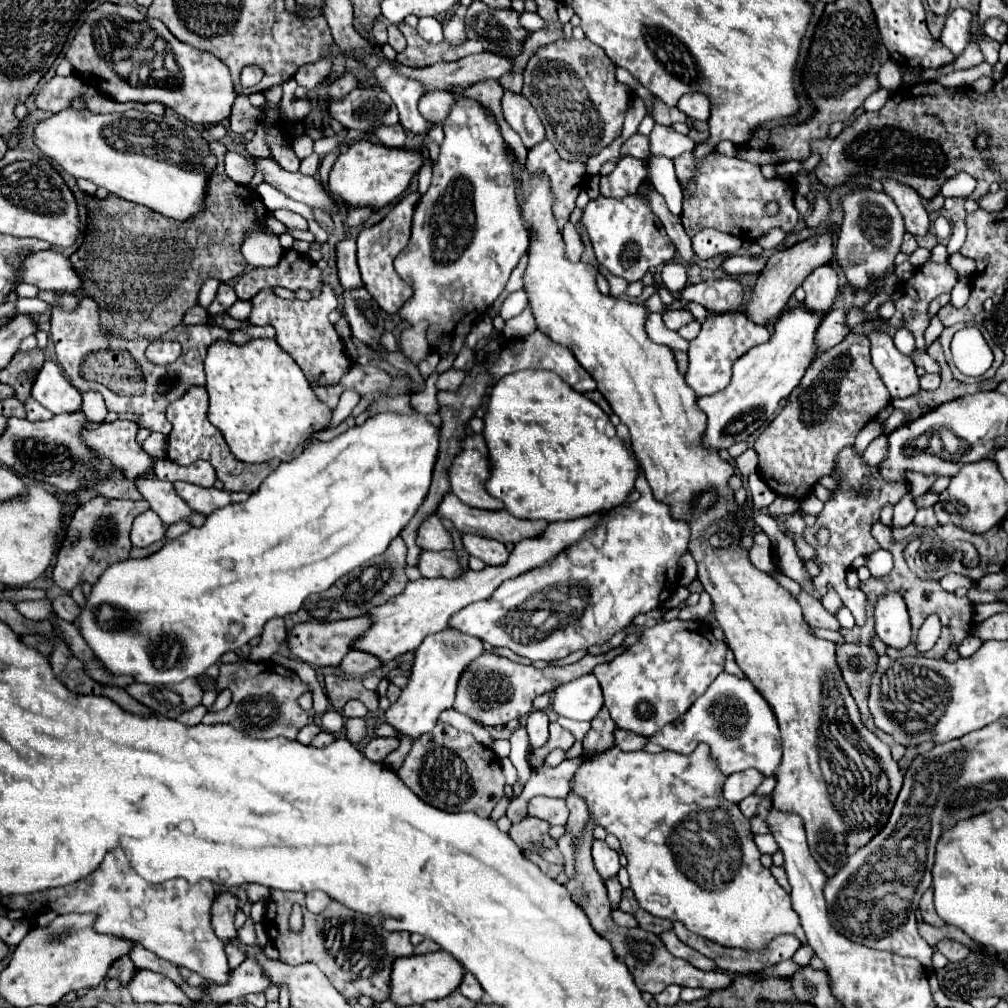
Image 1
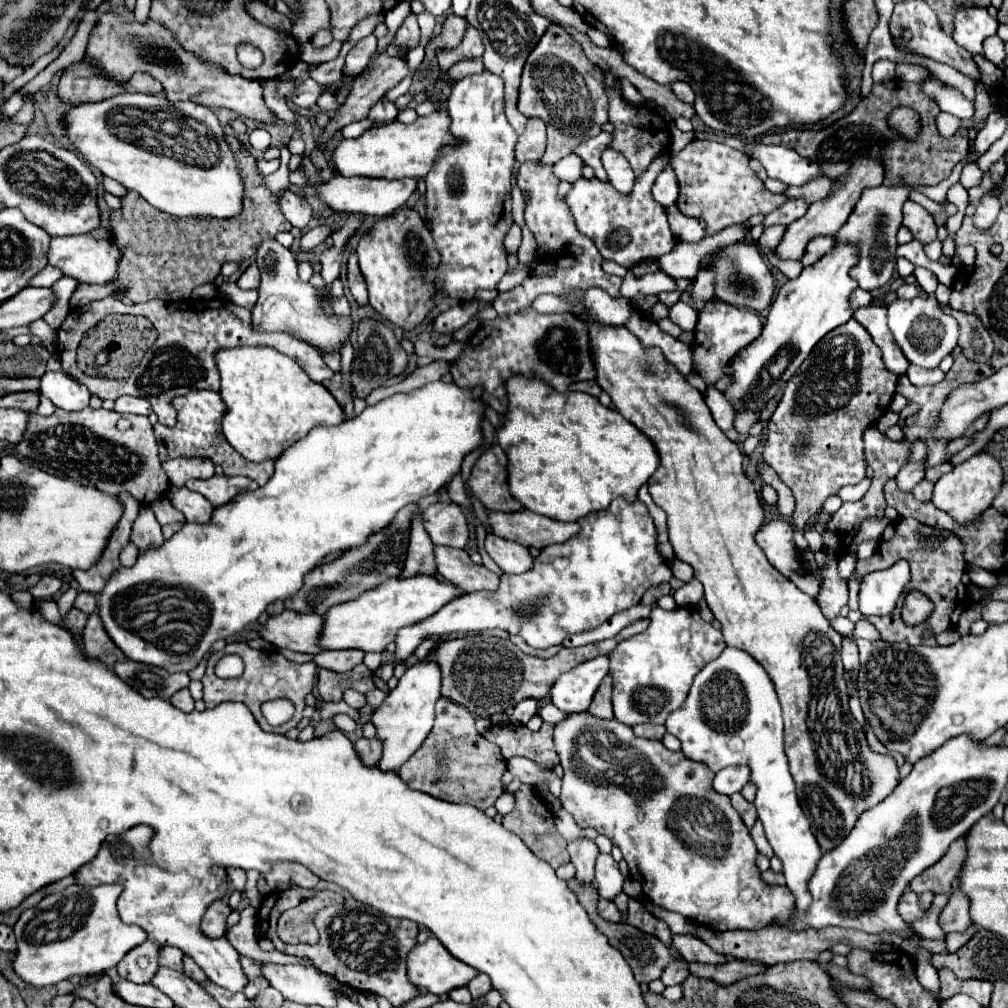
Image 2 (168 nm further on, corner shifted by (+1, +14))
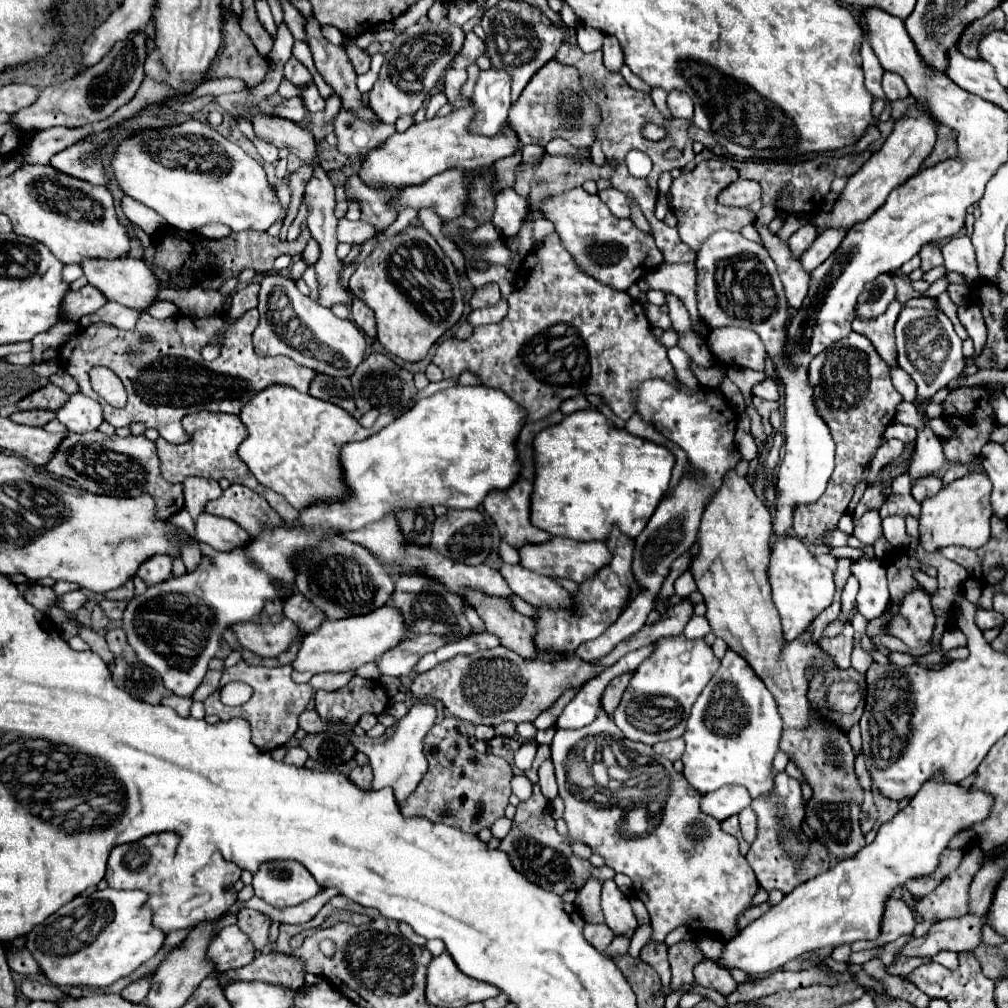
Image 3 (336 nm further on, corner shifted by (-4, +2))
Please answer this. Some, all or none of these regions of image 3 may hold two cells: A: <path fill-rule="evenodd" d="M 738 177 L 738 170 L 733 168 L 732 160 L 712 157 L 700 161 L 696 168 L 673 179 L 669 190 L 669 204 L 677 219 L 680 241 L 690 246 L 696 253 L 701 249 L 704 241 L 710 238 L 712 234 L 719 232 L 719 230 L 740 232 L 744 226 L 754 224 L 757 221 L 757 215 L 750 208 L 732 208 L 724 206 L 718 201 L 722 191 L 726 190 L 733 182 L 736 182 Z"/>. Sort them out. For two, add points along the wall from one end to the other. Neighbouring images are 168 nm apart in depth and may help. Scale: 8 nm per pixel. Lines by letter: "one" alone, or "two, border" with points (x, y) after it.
A: one

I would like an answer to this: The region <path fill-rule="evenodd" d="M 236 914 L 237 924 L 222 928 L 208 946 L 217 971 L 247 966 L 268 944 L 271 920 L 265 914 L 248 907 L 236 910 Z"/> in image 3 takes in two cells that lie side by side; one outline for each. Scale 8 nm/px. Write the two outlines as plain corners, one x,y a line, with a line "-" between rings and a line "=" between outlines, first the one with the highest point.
248,907
236,910
236,914
240,931
250,937
256,952
261,951
268,944
271,920
259,910
=
237,924
226,926
216,933
208,946
208,954
217,971
232,970
247,966
257,954
245,932

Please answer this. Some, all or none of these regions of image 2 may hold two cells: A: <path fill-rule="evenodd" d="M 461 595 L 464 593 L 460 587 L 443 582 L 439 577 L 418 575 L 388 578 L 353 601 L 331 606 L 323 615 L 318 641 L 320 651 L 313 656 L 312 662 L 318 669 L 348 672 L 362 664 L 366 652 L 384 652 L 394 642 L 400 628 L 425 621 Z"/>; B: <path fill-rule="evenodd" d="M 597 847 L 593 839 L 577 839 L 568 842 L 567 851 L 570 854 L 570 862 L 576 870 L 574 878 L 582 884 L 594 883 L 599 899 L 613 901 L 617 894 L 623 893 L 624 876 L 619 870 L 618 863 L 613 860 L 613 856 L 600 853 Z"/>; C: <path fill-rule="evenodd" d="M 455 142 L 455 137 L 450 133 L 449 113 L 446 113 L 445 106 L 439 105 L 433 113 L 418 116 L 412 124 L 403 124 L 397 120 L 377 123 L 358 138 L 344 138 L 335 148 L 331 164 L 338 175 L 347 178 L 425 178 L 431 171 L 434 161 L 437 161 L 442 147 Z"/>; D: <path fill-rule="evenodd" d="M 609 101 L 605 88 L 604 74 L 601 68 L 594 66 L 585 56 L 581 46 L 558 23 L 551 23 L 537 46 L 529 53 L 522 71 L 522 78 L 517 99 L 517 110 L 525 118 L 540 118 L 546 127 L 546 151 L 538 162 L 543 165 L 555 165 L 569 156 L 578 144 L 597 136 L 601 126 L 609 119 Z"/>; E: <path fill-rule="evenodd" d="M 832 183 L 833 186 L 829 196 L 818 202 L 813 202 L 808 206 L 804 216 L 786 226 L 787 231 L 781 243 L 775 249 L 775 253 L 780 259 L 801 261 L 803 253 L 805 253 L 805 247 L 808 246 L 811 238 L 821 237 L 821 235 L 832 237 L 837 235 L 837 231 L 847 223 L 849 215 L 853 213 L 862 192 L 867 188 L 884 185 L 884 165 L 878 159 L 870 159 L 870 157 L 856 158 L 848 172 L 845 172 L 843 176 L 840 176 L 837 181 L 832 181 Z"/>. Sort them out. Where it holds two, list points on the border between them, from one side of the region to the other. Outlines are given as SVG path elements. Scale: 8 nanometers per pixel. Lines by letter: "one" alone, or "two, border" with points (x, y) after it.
A: two, border (320, 651), (324, 649), (356, 648), (364, 653)
B: two, border (600, 853), (594, 864), (594, 882)
C: one
D: one
E: one

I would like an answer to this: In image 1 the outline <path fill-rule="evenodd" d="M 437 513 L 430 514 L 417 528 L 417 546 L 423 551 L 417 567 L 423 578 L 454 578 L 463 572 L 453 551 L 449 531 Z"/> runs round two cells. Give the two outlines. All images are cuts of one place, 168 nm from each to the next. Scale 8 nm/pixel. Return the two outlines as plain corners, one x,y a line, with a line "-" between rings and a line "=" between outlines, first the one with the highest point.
437,513
430,514
417,528
417,546
427,551
453,550
453,541
449,531
440,522
=
423,550
416,566
423,578
454,578
463,572
453,550

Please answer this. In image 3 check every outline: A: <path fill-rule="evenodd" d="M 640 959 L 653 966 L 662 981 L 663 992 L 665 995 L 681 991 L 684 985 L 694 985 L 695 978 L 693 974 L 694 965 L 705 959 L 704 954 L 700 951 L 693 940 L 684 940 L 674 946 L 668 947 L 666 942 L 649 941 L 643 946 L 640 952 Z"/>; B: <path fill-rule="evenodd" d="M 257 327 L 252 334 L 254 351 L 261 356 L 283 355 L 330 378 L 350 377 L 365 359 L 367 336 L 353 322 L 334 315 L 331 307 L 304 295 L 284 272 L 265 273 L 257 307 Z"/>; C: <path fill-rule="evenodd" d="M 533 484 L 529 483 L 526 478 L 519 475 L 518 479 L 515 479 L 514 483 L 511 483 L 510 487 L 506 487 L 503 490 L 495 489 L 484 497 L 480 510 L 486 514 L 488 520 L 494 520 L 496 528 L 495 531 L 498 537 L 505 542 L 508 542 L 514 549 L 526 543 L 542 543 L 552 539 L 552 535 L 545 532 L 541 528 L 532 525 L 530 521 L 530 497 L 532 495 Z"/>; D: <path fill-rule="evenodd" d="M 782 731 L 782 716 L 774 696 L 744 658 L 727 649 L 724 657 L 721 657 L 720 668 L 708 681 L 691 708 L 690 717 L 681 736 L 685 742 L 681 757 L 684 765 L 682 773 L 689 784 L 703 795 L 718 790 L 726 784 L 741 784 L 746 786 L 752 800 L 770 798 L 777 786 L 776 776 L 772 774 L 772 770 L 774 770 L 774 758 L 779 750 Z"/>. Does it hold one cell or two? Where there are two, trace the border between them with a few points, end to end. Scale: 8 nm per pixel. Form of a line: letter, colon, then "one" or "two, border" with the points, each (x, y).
A: two, border (669, 948), (667, 952), (667, 960), (670, 967), (668, 988), (671, 992)
B: one
C: one
D: one

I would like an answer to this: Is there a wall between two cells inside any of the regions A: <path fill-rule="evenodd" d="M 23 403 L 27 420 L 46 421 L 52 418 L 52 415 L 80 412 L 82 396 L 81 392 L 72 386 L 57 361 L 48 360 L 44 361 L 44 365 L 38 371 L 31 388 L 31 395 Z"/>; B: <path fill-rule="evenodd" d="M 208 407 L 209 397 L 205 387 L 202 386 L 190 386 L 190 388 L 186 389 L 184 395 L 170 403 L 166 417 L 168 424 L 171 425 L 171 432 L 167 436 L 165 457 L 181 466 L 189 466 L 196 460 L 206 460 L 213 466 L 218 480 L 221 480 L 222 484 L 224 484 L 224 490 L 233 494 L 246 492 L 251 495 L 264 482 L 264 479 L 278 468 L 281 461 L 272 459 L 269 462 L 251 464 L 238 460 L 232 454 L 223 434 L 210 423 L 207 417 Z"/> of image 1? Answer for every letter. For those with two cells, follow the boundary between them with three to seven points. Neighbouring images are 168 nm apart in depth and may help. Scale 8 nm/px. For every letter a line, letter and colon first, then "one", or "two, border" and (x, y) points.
A: two, border (30, 395), (42, 405), (53, 414)
B: one

